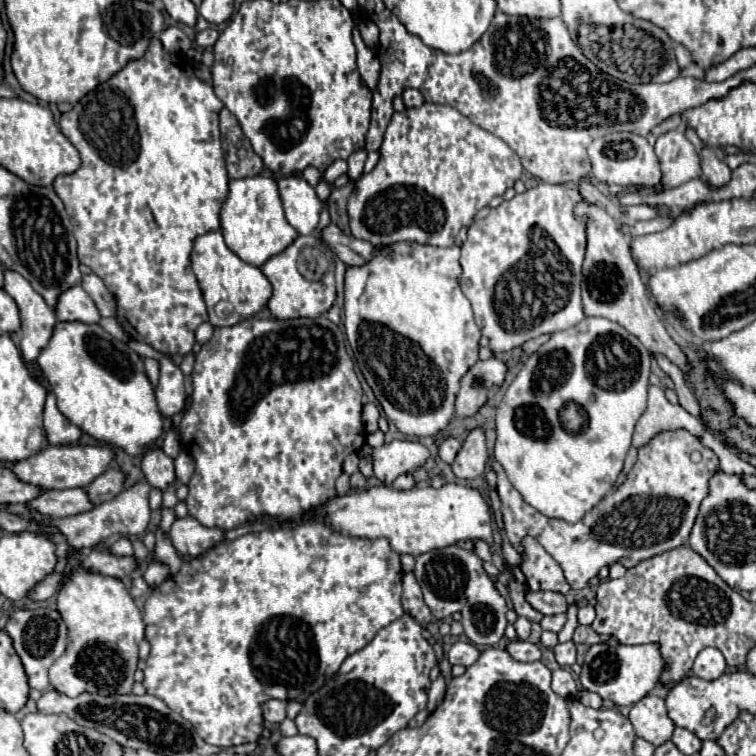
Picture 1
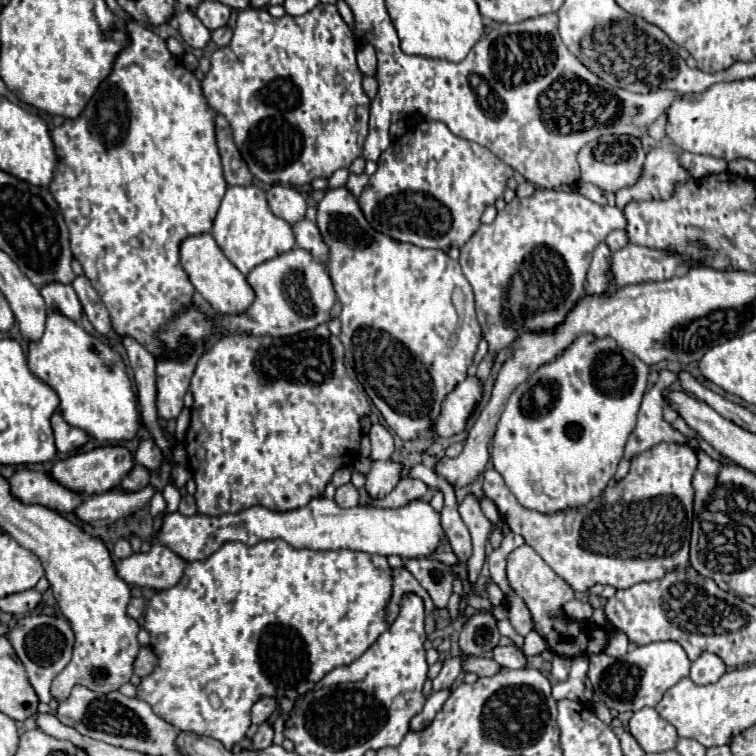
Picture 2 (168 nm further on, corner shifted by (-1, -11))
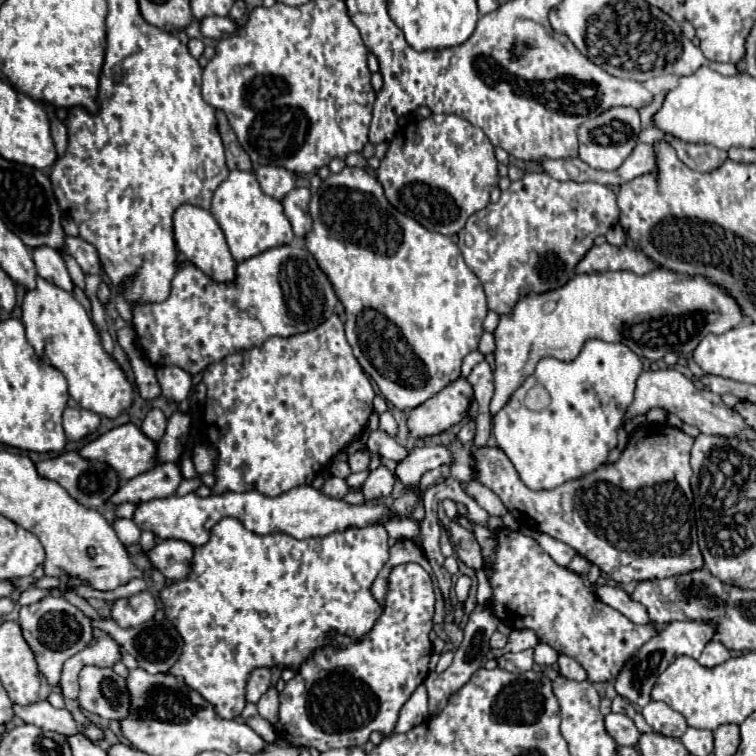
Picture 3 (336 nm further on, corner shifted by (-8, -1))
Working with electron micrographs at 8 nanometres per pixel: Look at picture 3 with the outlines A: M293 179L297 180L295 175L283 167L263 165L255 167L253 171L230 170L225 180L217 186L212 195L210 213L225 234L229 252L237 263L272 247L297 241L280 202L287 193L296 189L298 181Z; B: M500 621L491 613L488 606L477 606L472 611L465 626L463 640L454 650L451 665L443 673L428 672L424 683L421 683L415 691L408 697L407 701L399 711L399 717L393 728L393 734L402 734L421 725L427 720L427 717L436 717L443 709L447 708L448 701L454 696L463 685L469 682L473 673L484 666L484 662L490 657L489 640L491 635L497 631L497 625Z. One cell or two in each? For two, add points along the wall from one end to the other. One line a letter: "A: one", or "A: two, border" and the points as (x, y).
A: two, border (253, 171), (259, 187), (268, 196), (273, 196), (279, 200)
B: two, border (424, 683), (427, 692), (427, 713), (429, 716)

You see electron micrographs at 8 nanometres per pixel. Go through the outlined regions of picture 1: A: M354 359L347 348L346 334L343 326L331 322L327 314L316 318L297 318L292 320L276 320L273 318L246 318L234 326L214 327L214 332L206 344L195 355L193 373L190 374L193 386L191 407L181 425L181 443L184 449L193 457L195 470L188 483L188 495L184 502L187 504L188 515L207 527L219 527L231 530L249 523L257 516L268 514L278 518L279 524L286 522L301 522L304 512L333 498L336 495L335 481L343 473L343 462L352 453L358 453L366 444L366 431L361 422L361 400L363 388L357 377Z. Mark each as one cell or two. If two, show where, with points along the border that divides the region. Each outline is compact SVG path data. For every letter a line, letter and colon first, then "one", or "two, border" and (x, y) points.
A: one

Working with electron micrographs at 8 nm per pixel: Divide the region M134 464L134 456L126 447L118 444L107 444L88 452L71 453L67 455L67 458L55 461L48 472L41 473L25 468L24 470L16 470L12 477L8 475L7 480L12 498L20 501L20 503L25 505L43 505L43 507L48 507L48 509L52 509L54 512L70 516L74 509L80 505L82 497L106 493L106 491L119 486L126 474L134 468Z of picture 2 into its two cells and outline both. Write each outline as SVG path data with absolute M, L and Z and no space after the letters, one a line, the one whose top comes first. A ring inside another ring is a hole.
M115 444L102 445L88 452L71 453L67 458L55 461L48 475L69 491L85 497L106 493L120 485L122 479L134 468L134 456L126 447Z
M25 468L8 475L7 480L12 498L25 505L43 505L70 516L81 503L82 496L53 481L47 472Z

